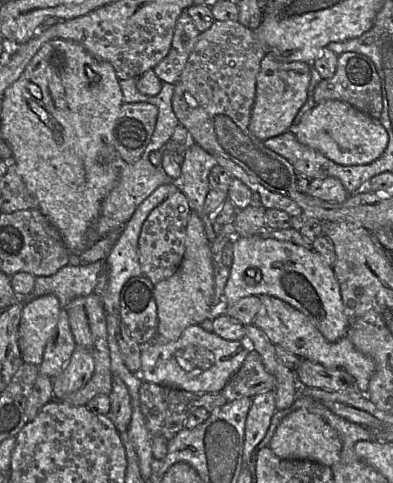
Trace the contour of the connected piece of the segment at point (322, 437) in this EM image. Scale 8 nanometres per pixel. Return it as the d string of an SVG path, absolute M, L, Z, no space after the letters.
M298 409L283 418L268 447L282 459L308 460L331 467L340 459L342 442L322 417L306 409Z

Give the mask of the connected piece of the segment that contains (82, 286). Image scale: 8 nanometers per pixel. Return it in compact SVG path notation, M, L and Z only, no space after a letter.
M105 260L90 264L68 263L51 276L35 277L32 294L20 298L26 298L27 302L46 294L54 294L59 300L61 309L65 309L74 298L94 293L98 276L104 265Z

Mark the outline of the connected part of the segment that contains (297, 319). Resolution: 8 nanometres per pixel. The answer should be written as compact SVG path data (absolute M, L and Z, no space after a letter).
M255 296L259 296L261 308L253 325L262 330L270 342L297 355L300 359L313 361L329 369L345 370L355 378L359 392L367 393L370 379L376 369L375 363L357 350L347 336L336 342L329 342L304 314L288 303L273 296Z

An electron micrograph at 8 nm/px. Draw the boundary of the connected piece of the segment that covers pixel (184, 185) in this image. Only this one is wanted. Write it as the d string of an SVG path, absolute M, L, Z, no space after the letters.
M190 142L184 152L181 174L173 182L174 186L186 195L191 211L203 221L206 237L211 243L216 233L209 215L204 212L204 203L211 189L208 176L210 170L217 164L213 155L198 144Z

